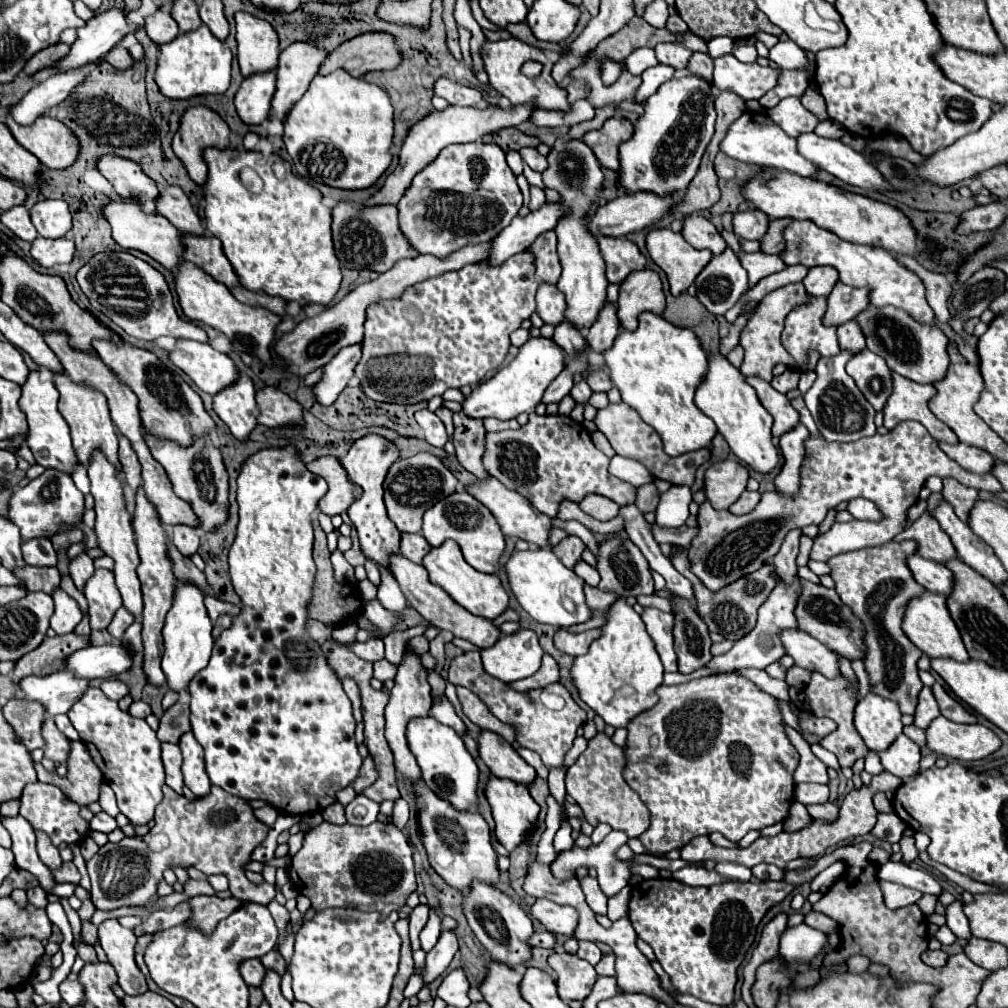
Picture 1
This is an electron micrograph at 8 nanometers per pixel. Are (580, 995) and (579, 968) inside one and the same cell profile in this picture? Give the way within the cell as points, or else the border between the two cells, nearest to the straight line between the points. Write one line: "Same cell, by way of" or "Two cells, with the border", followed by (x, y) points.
Same cell, by way of (575, 982)

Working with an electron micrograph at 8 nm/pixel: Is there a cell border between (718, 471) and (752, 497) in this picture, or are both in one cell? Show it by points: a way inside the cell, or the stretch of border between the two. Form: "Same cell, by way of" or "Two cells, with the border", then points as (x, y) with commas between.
Two cells, with the border (728, 510), (730, 508), (730, 505), (732, 505), (732, 503), (735, 503), (738, 500), (738, 497), (740, 497), (740, 495), (746, 490)

